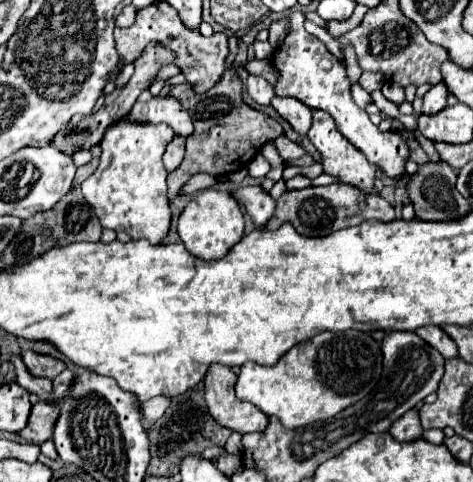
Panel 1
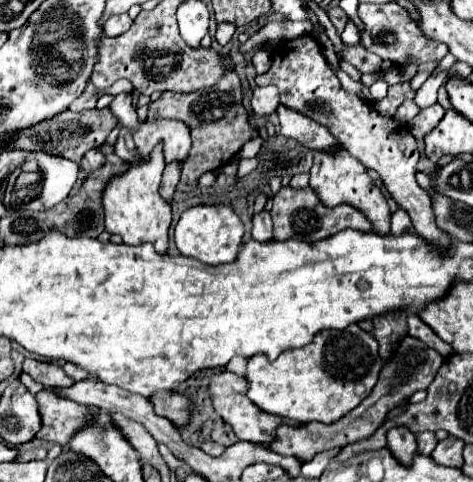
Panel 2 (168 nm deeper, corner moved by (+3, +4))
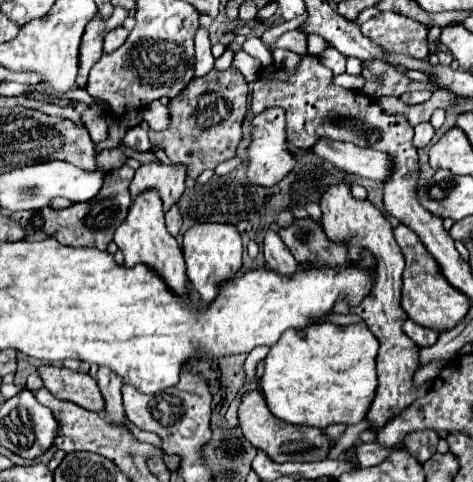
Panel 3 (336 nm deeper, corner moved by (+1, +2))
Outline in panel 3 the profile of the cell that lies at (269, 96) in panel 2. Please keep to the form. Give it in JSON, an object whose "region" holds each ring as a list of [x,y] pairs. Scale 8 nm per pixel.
{"region":[[[267,108],[259,116],[255,116],[253,124],[251,124],[251,136],[253,136],[253,142],[247,152],[247,178],[259,186],[273,186],[295,166],[293,154],[289,152],[289,148],[285,144],[287,138],[285,138],[283,108]]]}

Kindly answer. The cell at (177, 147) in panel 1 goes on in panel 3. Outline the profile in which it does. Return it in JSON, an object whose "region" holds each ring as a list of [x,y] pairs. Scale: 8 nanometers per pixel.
{"region":[[[173,204],[173,208],[167,210],[167,214],[165,214],[165,224],[167,224],[167,230],[169,230],[173,236],[177,236],[179,228],[181,228],[181,212],[179,212],[179,208],[177,208],[175,204]]]}

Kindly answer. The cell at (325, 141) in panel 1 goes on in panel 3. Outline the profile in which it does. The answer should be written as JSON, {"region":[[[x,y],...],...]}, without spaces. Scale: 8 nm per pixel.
{"region":[[[341,182],[327,186],[327,190],[321,194],[321,212],[323,212],[321,222],[327,236],[335,242],[349,240],[349,260],[357,260],[361,248],[371,250],[371,254],[377,258],[377,278],[367,300],[363,300],[359,308],[347,308],[347,304],[339,300],[339,308],[335,308],[335,312],[337,314],[351,312],[361,316],[367,328],[375,334],[375,338],[379,338],[381,344],[377,354],[379,386],[375,390],[375,398],[367,412],[367,418],[373,424],[373,428],[383,428],[393,416],[397,416],[415,398],[427,392],[427,386],[421,386],[417,390],[413,388],[413,374],[419,368],[419,346],[403,332],[403,322],[407,320],[407,314],[401,308],[401,288],[403,288],[401,274],[405,268],[405,258],[393,238],[393,226],[389,224],[389,220],[369,200],[355,198],[351,194],[351,184]]]}

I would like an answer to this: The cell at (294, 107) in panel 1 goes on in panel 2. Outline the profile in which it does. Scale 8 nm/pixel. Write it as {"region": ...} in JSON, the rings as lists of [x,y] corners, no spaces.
{"region":[[[279,106],[277,114],[281,120],[281,134],[297,140],[299,144],[303,144],[311,150],[325,150],[325,152],[333,154],[341,146],[341,142],[337,142],[325,126],[309,120],[307,116],[303,116],[291,108],[285,108],[285,106]]]}

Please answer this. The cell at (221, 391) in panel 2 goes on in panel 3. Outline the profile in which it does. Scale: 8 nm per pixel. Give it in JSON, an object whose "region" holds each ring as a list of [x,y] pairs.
{"region":[[[249,390],[243,394],[237,410],[239,426],[243,430],[243,436],[261,452],[269,454],[271,460],[275,462],[311,462],[325,458],[329,448],[333,446],[331,440],[323,440],[323,434],[319,428],[311,426],[295,426],[287,424],[283,420],[277,420],[267,412],[267,404],[263,404],[263,394],[259,390]]]}

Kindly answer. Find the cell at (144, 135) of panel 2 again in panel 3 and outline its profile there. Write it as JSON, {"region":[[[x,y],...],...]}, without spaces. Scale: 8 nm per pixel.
{"region":[[[159,160],[141,164],[135,170],[135,176],[129,186],[131,196],[135,198],[147,188],[157,188],[163,200],[163,208],[169,210],[171,204],[175,204],[185,190],[185,174],[185,164],[163,164]]]}

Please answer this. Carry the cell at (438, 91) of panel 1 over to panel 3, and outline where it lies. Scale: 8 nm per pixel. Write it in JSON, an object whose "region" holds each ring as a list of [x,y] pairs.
{"region":[[[421,122],[421,124],[417,124],[417,126],[415,126],[415,138],[413,138],[415,148],[427,146],[433,136],[435,136],[435,128],[431,126],[431,122]]]}

